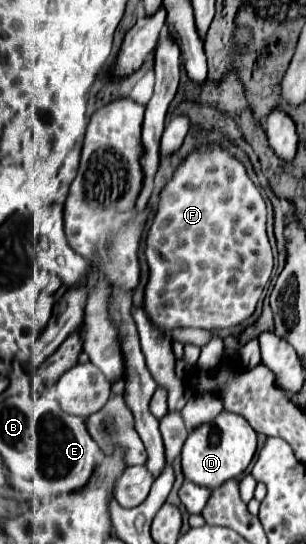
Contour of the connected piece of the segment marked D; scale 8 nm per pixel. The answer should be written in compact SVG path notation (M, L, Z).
M222 411L210 423L202 423L190 431L182 447L182 471L184 477L196 485L214 489L232 477L240 477L242 471L250 465L256 453L256 433L240 417L228 411Z

